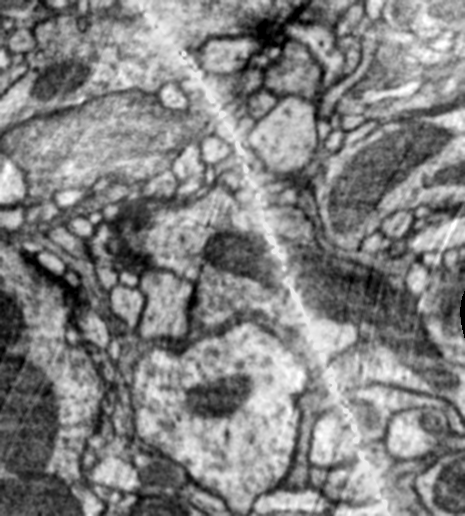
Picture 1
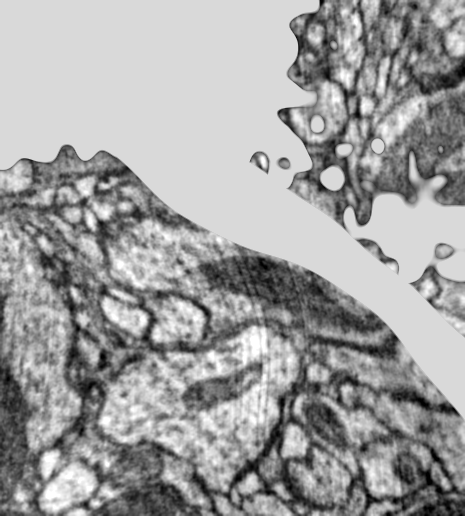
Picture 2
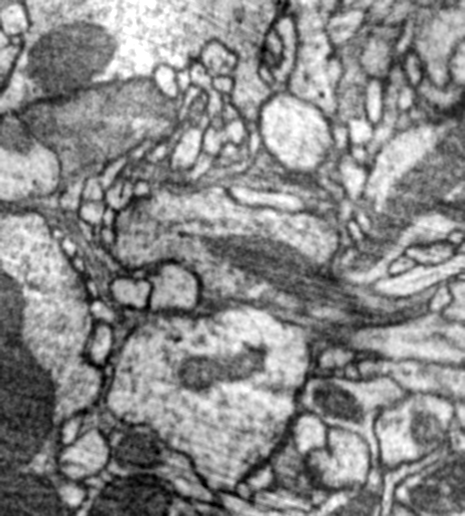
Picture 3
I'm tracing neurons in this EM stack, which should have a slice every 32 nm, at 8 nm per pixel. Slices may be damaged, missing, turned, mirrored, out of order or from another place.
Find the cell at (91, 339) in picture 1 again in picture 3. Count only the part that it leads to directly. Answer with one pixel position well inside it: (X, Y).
(103, 340)

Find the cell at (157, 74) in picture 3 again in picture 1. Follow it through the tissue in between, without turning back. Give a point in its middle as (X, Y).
(174, 99)

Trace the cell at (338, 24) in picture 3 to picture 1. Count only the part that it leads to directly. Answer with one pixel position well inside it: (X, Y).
(352, 46)

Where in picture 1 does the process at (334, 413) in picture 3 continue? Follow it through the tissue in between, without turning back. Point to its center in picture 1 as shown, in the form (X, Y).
(364, 414)

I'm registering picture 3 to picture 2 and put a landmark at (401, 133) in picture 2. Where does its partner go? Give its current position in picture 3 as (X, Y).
(407, 164)

